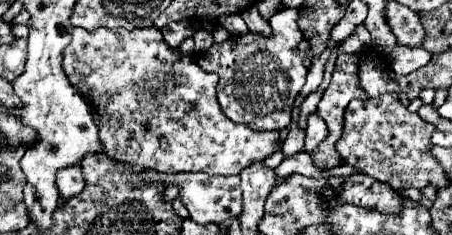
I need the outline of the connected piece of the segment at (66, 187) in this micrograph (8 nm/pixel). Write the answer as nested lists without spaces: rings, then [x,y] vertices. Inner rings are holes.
[[[70,167],[70,169],[64,169],[58,173],[58,191],[64,201],[78,195],[84,189],[84,183],[86,181],[84,181],[80,167]]]

